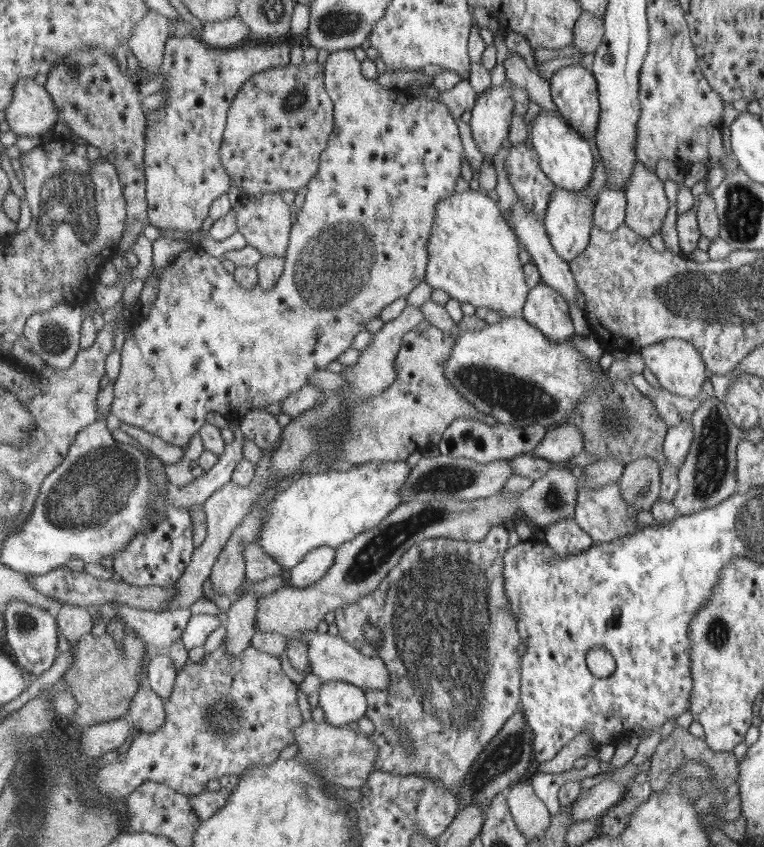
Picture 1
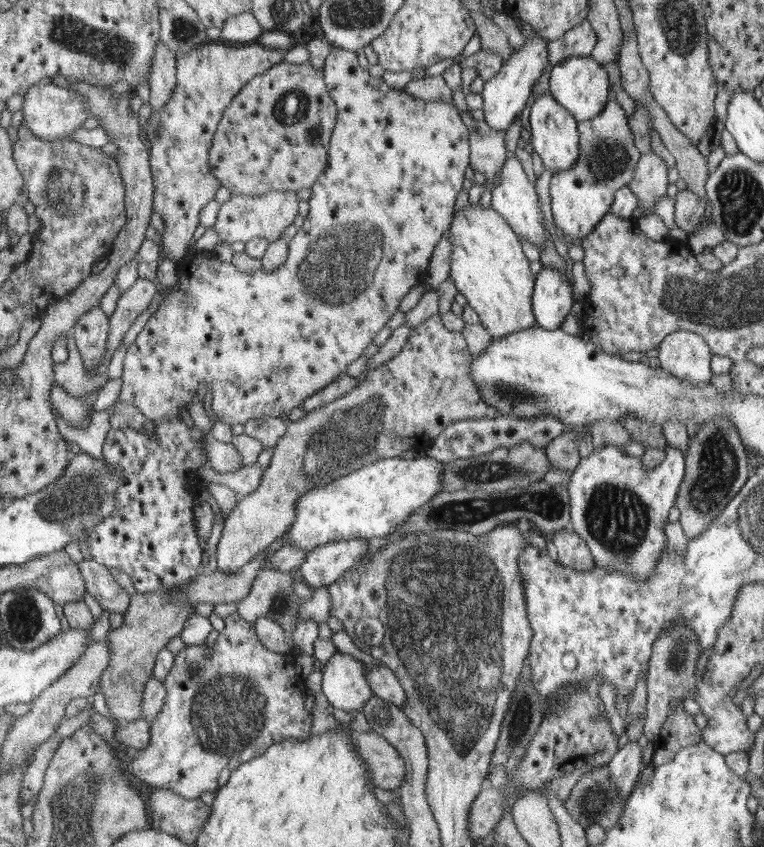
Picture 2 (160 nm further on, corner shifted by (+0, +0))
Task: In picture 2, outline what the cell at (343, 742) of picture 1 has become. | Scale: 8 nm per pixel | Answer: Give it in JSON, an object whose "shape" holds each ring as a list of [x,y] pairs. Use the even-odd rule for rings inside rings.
{"shape":[[[352,730],[347,733],[369,768],[371,783],[397,792],[408,773],[399,751],[374,731],[365,733]]]}

